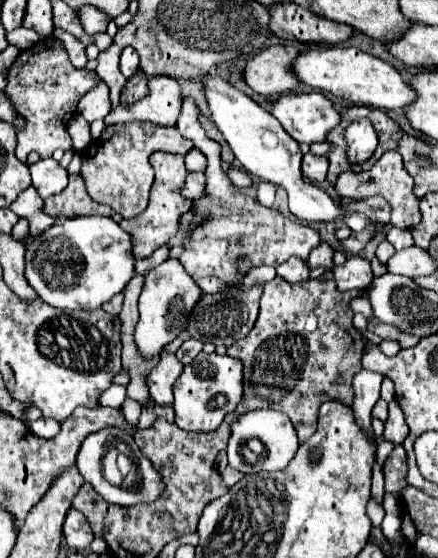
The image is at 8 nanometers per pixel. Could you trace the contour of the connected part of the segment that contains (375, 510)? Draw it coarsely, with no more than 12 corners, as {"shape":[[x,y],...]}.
{"shape":[[373,499],[367,505],[367,515],[374,527],[380,527],[385,516],[383,507]]}

